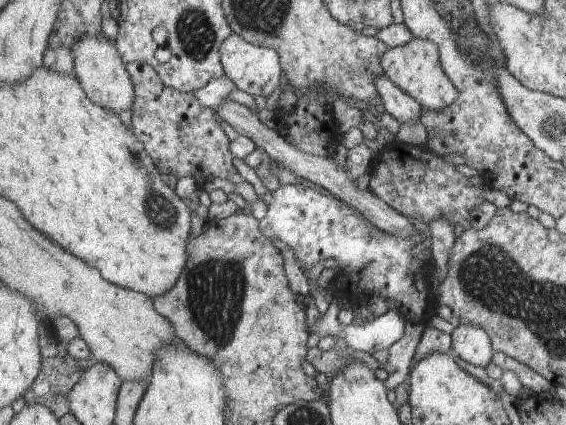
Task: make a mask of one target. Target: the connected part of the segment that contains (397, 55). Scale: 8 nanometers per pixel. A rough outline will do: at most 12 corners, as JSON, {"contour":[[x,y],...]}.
{"contour":[[414,37],[382,57],[387,78],[423,109],[459,98],[439,46]]}

